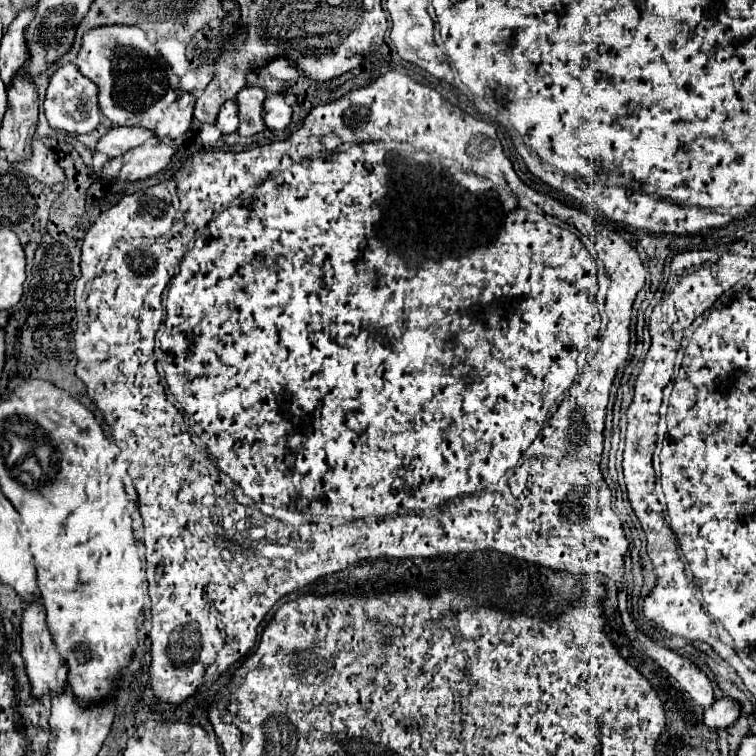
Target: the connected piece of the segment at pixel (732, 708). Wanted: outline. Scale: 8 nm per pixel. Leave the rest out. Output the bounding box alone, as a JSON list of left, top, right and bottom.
[705,698,741,732]

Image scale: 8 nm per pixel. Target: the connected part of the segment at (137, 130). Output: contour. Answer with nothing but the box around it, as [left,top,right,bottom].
[97,126,153,158]

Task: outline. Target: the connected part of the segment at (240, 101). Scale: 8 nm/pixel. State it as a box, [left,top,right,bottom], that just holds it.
[237,86,267,136]

